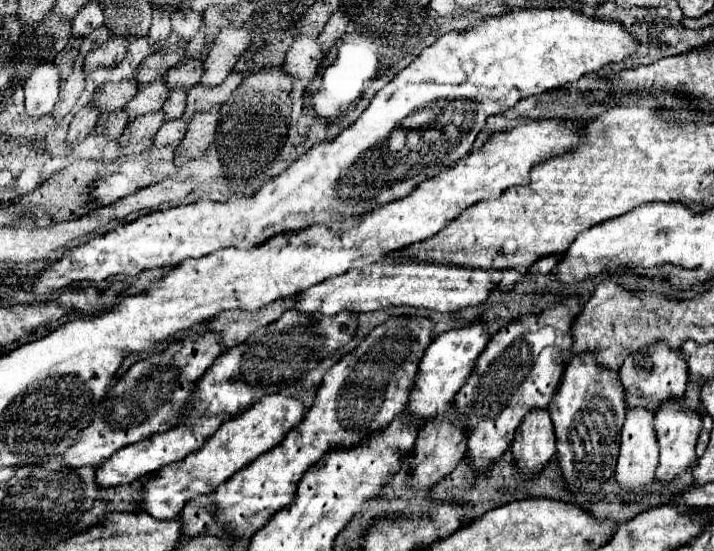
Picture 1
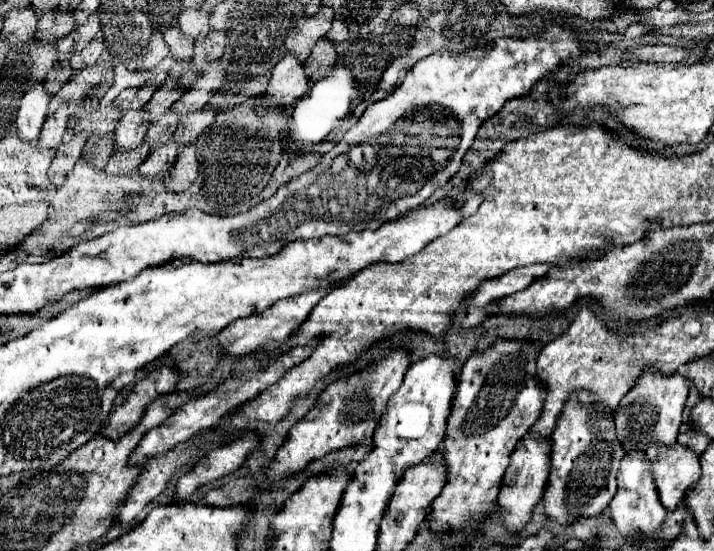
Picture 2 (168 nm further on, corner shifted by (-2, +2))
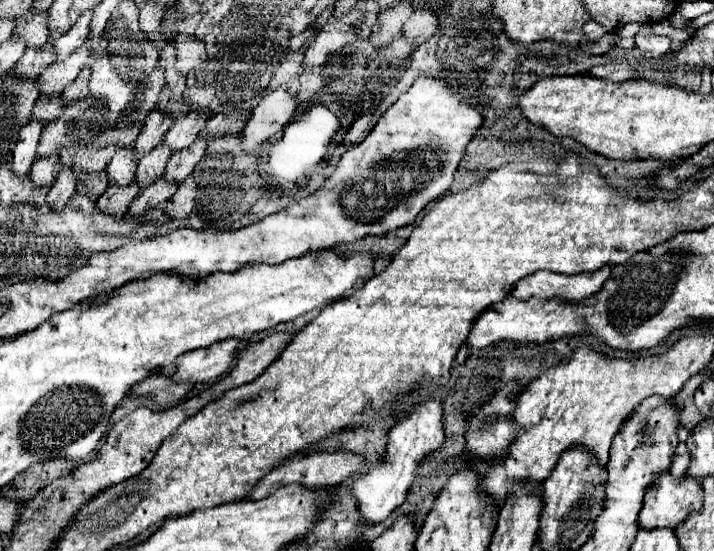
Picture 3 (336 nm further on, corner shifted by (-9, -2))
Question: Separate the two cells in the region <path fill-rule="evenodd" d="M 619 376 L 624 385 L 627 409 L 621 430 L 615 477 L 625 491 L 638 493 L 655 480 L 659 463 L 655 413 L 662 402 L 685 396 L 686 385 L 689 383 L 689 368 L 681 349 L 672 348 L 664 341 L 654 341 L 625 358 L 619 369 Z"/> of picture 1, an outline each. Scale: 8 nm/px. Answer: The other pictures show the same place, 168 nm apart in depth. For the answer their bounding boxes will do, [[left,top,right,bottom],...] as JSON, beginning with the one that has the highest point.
[[619,341,689,413],[615,407,659,493]]

